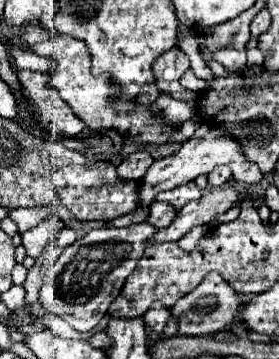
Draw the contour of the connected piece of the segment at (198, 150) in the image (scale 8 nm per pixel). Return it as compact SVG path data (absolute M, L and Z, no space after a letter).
M212 125L204 137L200 137L200 139L192 137L192 139L184 141L174 155L154 161L142 179L140 207L148 207L156 199L156 193L184 185L202 173L208 175L216 165L222 165L222 163L232 169L234 179L238 183L248 183L248 185L258 183L262 179L262 171L258 169L258 165L254 165L252 161L246 161L246 157L242 157L242 149L238 149L238 141L234 141L234 137L224 137L224 135L226 135L226 129L218 129L216 125Z

